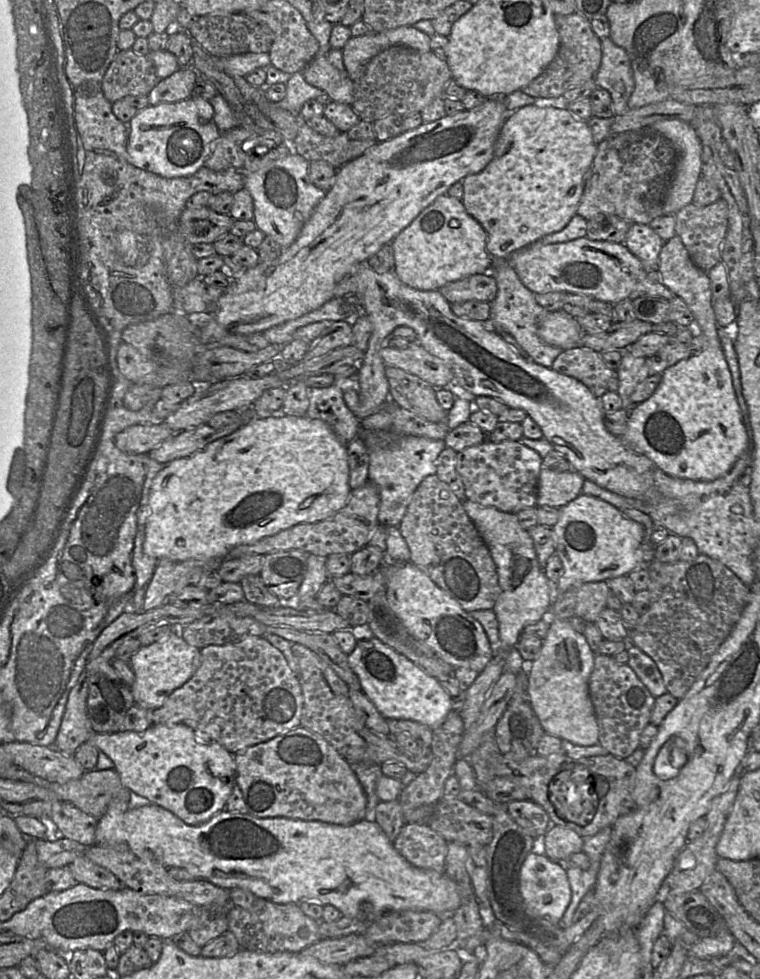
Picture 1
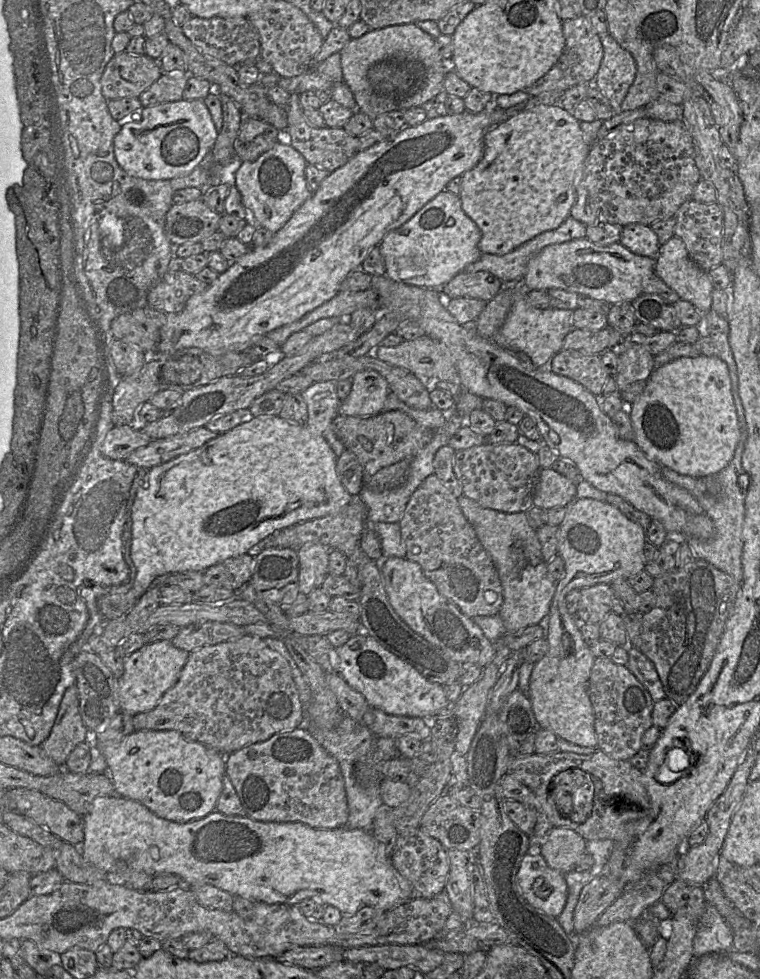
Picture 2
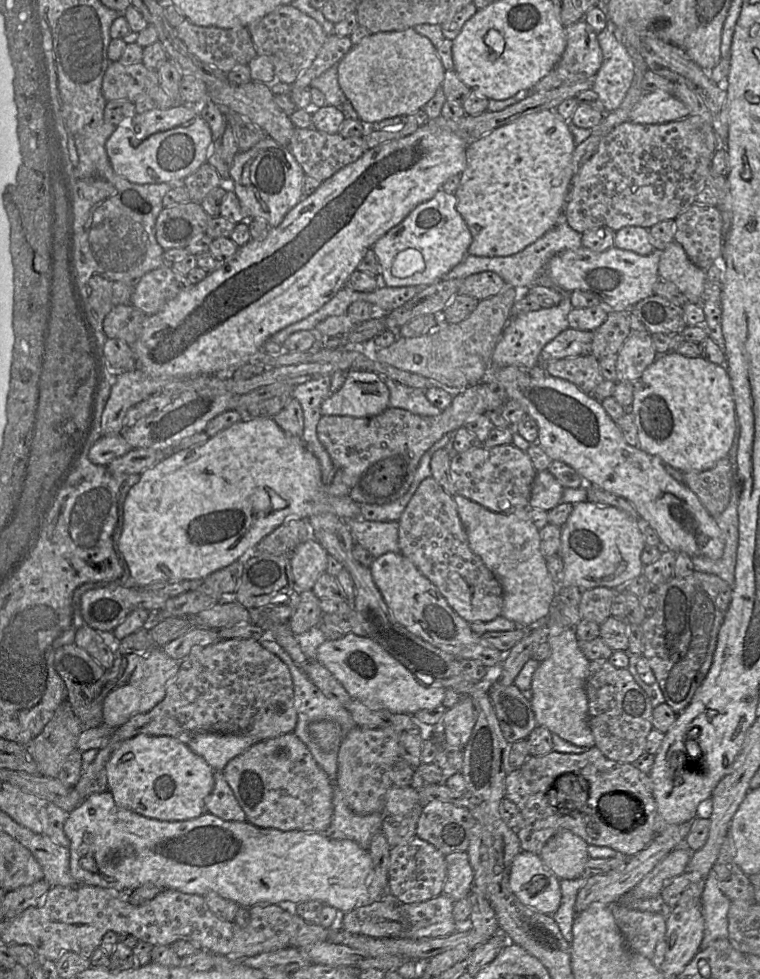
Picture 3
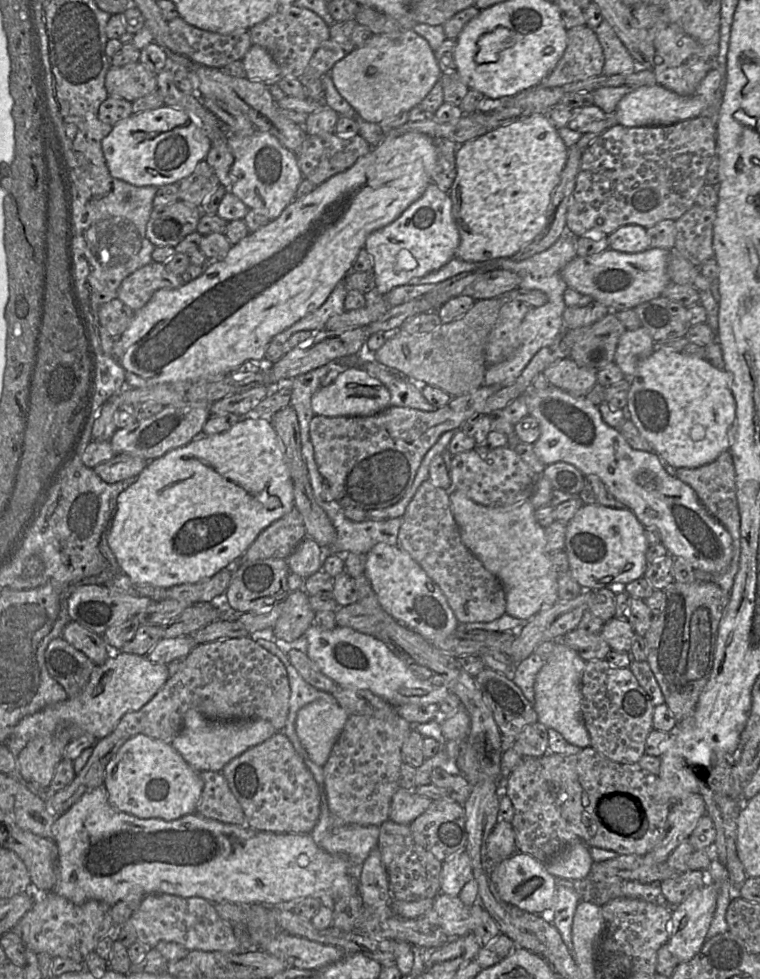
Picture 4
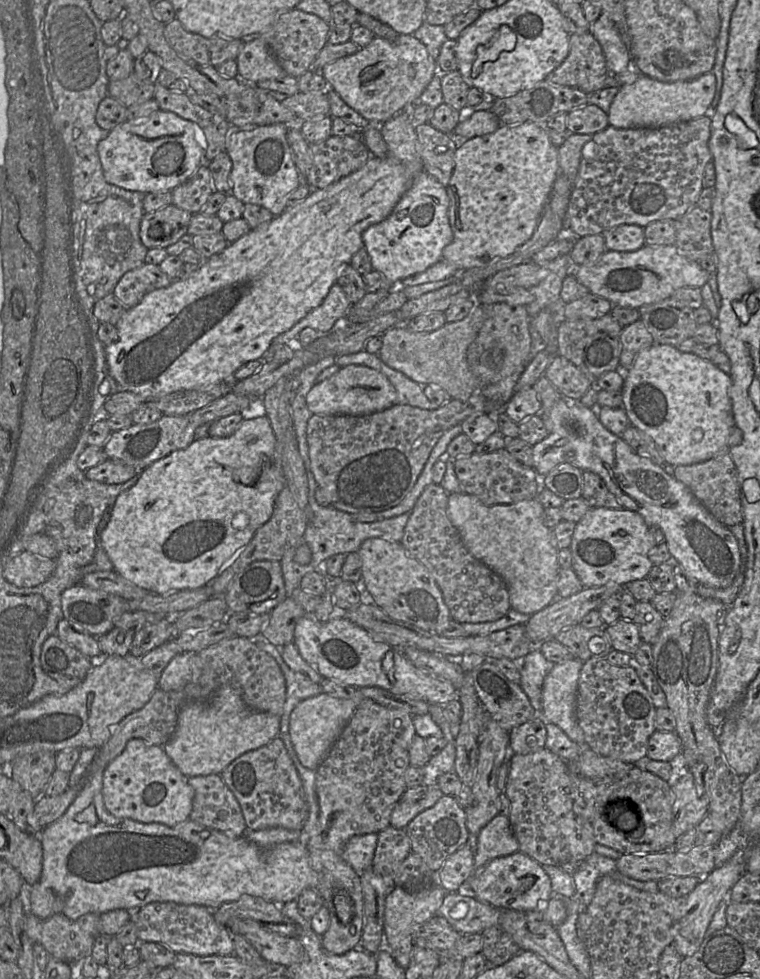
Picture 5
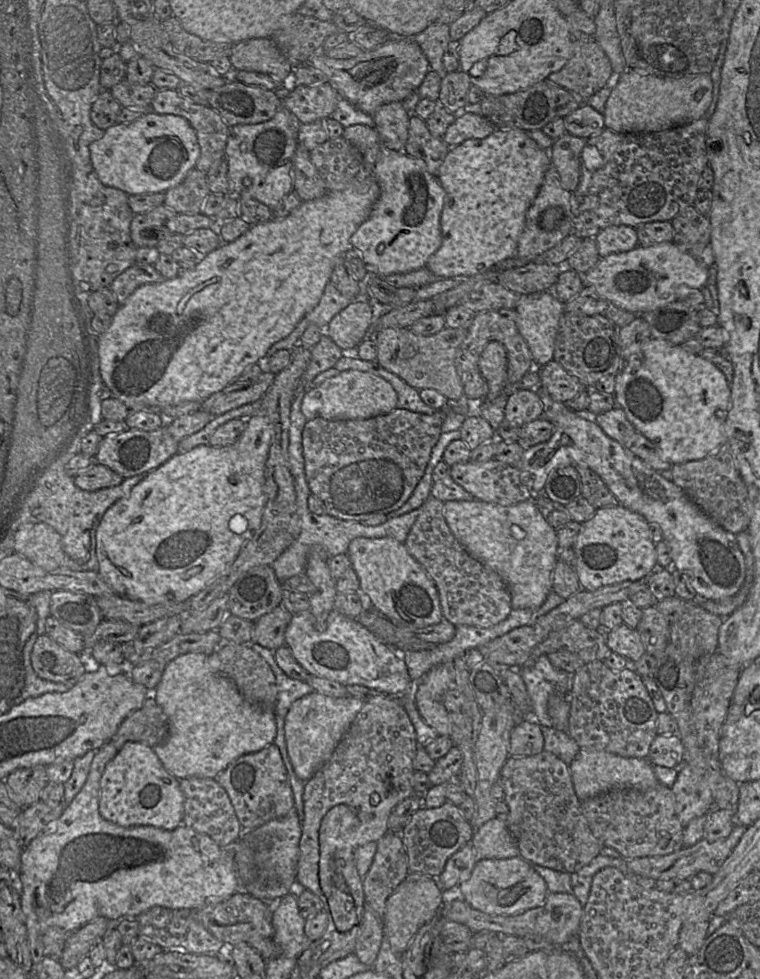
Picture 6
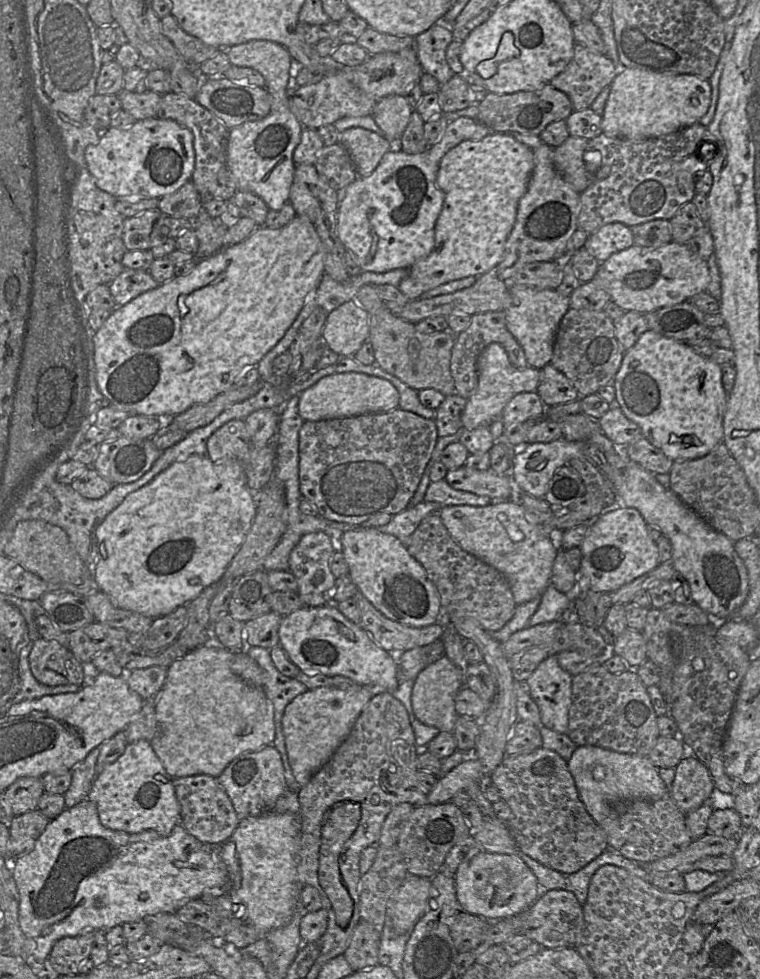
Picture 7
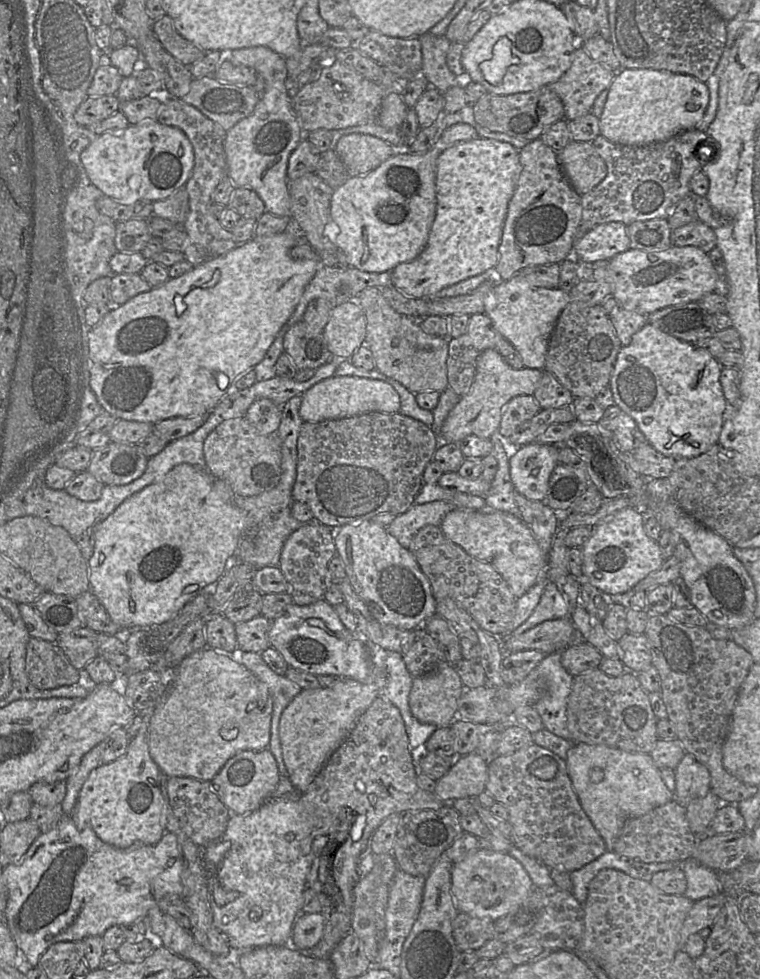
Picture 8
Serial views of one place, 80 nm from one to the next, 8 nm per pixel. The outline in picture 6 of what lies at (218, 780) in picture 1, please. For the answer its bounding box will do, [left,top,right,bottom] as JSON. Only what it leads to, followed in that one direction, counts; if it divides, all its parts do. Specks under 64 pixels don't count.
[99,742,184,830]

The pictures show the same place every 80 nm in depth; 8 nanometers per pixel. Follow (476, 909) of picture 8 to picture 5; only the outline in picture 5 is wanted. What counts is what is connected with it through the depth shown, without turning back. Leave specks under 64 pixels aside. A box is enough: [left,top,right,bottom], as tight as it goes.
[462,851,553,912]

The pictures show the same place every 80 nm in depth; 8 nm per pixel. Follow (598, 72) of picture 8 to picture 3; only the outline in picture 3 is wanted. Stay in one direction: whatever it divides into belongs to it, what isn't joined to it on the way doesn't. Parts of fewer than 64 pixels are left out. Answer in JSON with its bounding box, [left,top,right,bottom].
[531,18,603,92]

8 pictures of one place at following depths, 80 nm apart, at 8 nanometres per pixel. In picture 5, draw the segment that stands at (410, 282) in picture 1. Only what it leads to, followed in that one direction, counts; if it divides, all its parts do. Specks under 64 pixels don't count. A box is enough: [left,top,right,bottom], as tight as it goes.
[345,171,453,321]

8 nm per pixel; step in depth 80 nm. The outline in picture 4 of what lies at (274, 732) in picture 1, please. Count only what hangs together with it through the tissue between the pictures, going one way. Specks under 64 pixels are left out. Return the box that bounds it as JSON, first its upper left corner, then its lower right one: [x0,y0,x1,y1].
[38,637,290,816]

